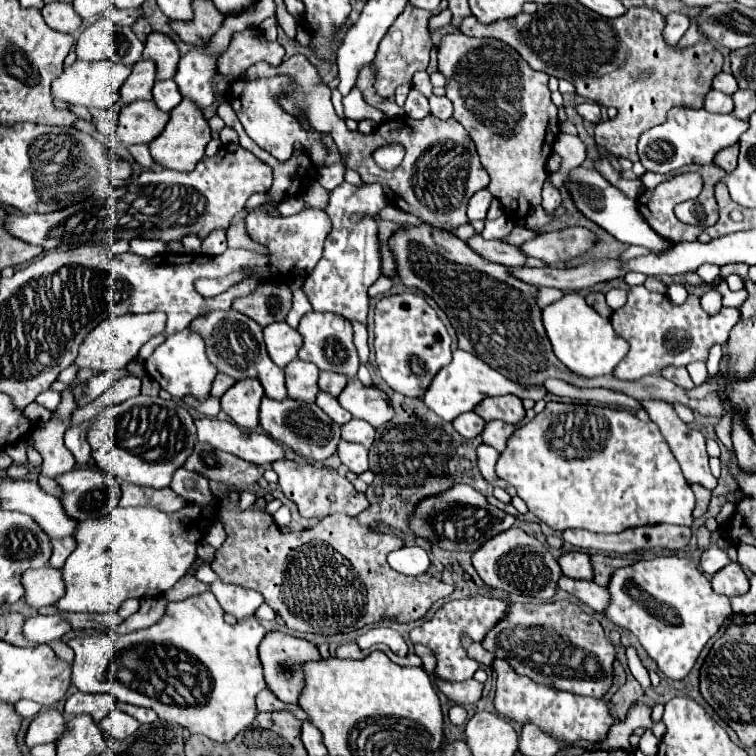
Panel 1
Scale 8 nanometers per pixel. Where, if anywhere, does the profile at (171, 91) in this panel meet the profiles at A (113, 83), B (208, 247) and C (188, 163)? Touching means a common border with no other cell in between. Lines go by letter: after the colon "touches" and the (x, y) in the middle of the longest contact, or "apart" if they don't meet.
A: apart
B: apart
C: touches (176, 106)

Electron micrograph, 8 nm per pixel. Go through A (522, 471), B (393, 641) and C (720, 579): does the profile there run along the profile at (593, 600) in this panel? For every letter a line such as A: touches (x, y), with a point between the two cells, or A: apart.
A: apart
B: apart
C: apart

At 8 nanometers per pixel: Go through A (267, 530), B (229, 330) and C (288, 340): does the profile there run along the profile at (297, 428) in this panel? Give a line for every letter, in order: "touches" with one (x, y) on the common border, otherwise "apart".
A: apart
B: touches (274, 398)
C: apart

